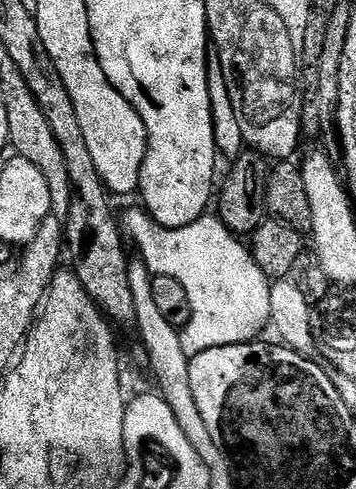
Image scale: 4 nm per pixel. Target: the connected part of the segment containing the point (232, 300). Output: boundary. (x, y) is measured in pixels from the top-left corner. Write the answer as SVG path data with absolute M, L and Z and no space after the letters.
M145 209L130 210L124 218L124 230L129 241L139 250L140 260L150 269L151 275L163 274L180 280L184 292L188 292L188 304L192 304L192 316L188 324L181 327L180 344L190 359L208 348L241 346L244 342L255 341L262 329L267 329L270 322L270 287L271 279L254 263L254 256L245 245L223 224L221 217L203 216L184 228L169 230L155 218L150 217Z

